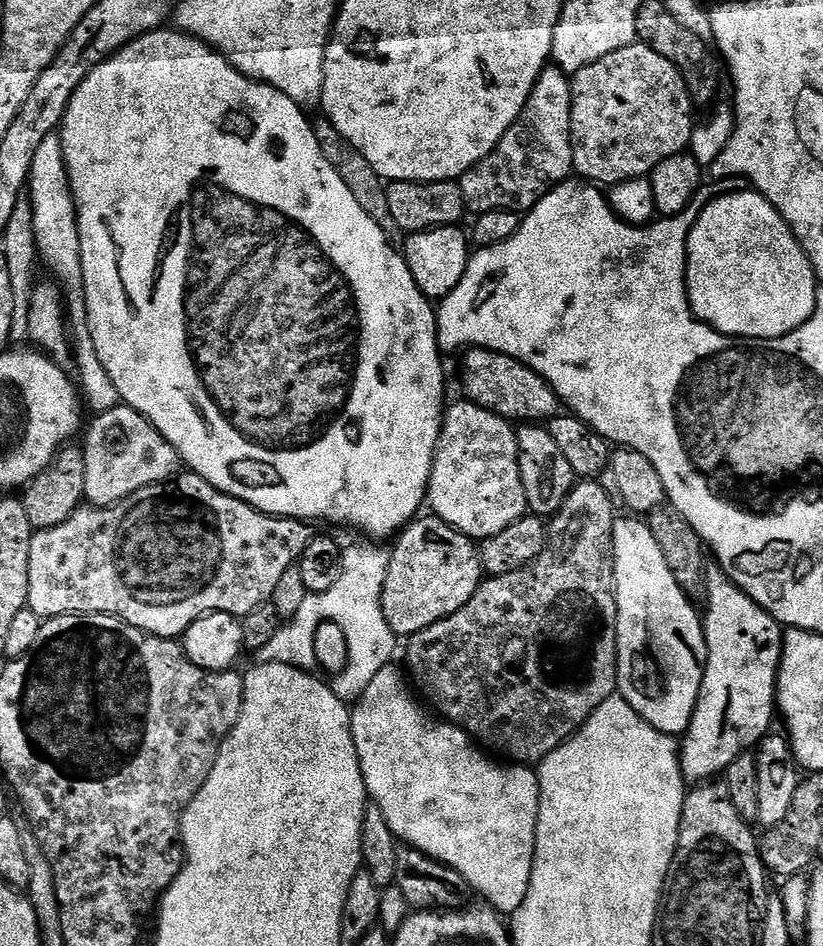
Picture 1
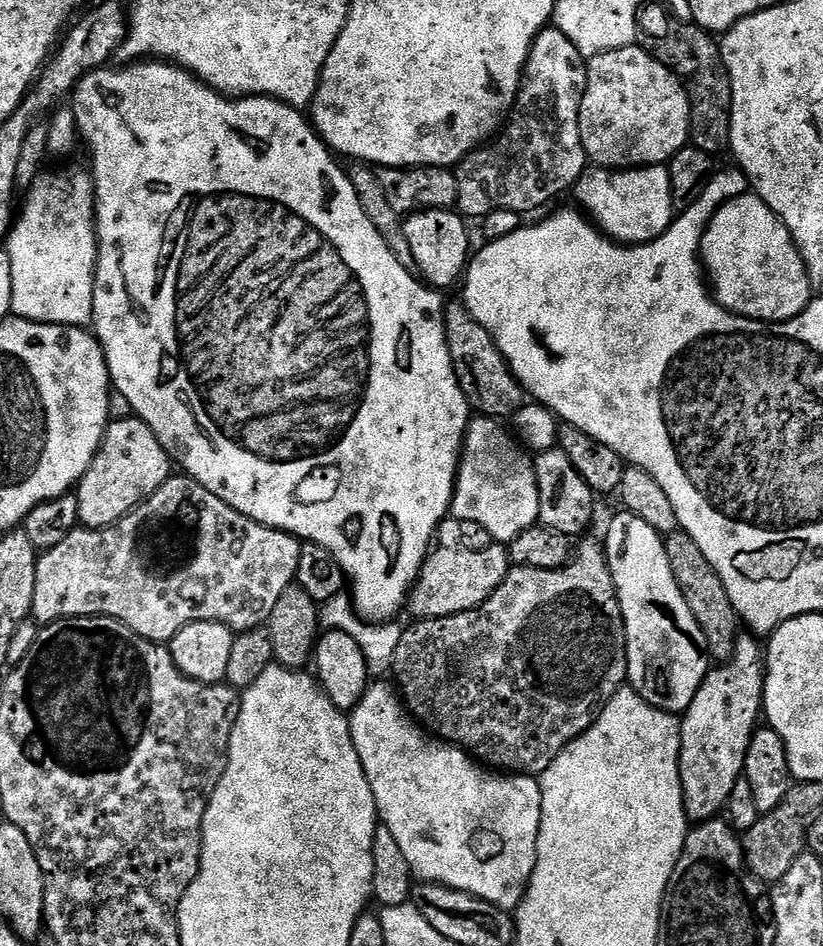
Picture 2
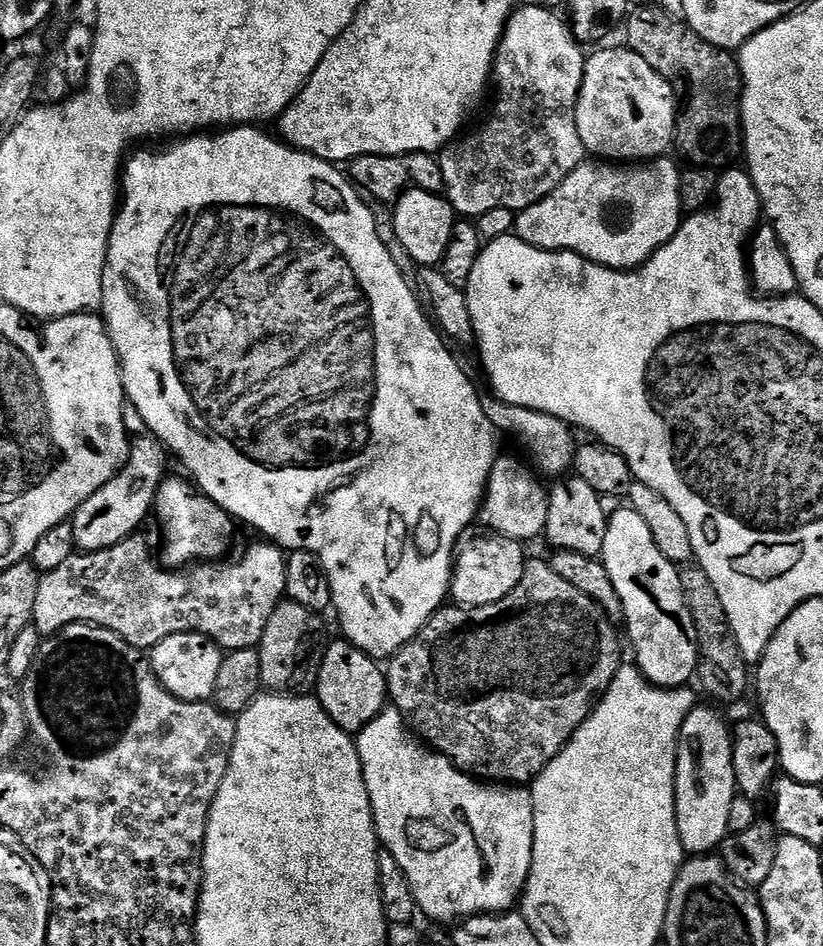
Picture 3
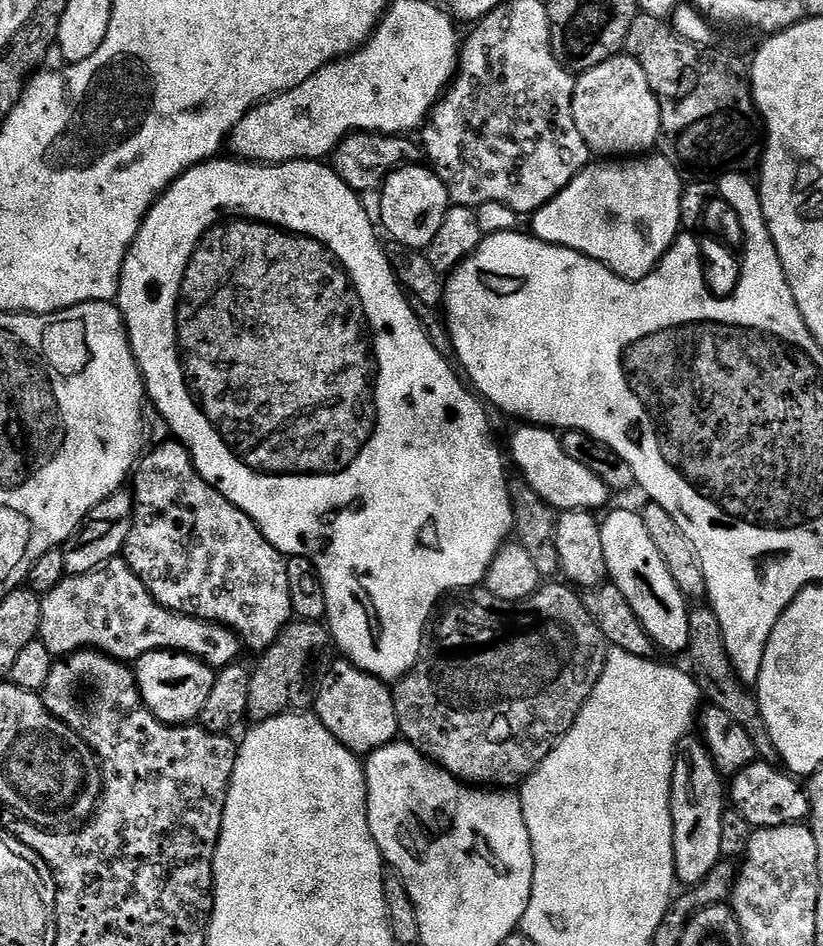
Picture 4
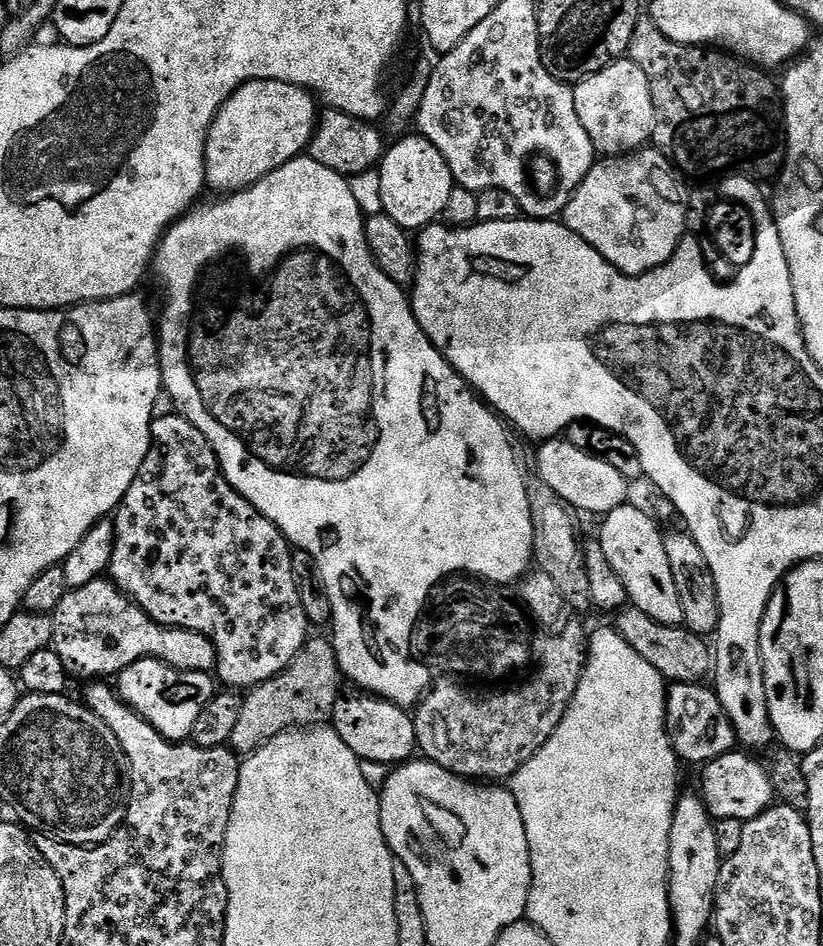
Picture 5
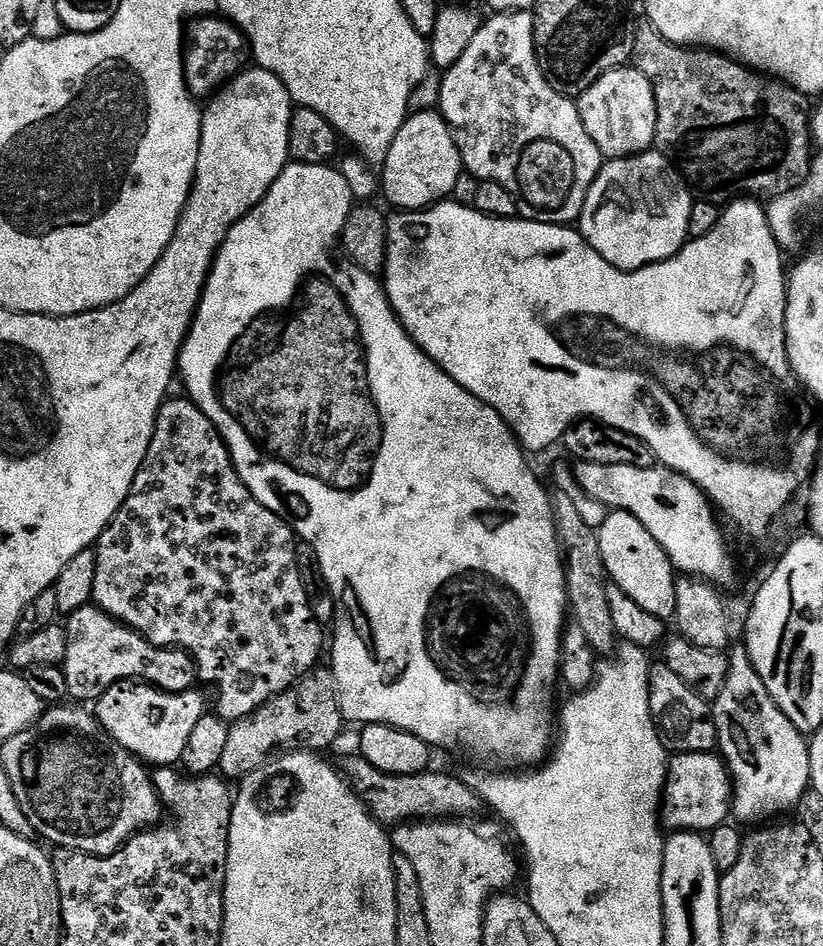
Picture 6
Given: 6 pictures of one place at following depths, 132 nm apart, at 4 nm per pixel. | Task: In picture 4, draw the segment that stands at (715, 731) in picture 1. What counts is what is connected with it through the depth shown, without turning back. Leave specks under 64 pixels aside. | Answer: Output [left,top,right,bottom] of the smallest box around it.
[672,734,726,886]

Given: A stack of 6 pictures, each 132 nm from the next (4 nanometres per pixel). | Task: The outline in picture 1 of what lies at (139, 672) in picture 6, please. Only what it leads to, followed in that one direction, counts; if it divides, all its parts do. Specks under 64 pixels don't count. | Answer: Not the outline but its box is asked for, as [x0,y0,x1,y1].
[27,470,314,638]

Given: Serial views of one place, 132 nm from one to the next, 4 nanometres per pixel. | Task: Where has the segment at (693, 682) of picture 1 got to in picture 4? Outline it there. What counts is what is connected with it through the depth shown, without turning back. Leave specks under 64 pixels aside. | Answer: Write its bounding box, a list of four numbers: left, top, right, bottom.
[600,508,689,652]

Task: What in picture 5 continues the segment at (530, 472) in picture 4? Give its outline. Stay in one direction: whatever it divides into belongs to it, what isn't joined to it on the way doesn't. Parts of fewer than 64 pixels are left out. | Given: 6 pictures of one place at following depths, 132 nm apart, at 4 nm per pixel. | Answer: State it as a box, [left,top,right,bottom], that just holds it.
[536,438,630,512]

